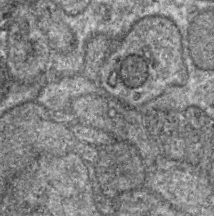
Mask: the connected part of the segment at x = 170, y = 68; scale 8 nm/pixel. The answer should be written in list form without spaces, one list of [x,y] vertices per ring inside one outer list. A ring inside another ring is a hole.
[[[149,16],[135,23],[125,37],[114,45],[99,72],[99,85],[108,95],[130,108],[137,108],[164,93],[169,86],[181,86],[187,81],[183,61],[181,34],[175,23],[162,16]]]

